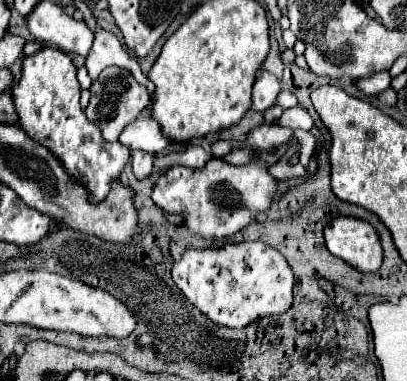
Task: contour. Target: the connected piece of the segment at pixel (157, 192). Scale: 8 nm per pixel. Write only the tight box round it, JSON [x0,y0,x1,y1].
[151,159,275,237]

